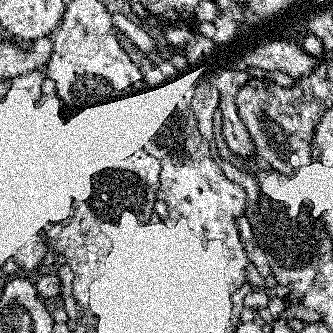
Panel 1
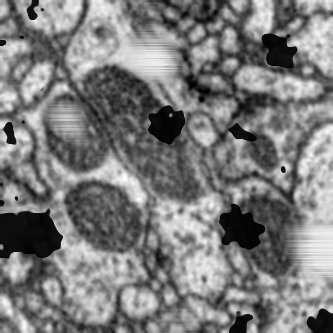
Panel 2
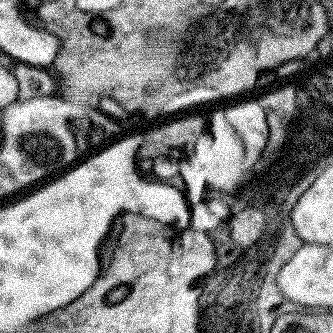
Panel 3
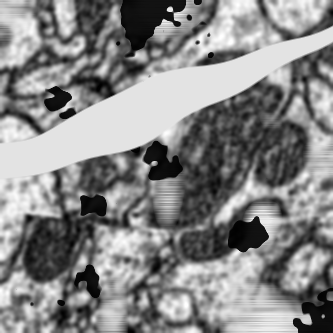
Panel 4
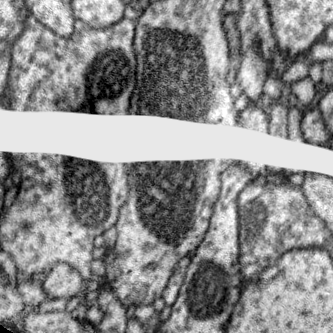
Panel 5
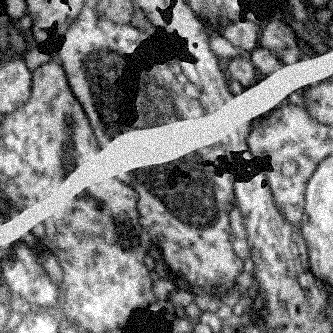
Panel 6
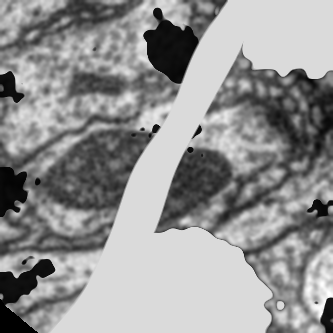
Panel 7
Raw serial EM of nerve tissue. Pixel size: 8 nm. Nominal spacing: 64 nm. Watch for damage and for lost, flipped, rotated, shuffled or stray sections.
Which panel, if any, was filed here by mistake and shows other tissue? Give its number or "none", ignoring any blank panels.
3

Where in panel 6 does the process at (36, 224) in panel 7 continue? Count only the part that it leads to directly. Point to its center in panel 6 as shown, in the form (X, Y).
(121, 9)

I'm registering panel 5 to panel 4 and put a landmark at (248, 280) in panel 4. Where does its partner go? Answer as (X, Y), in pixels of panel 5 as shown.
(23, 207)

